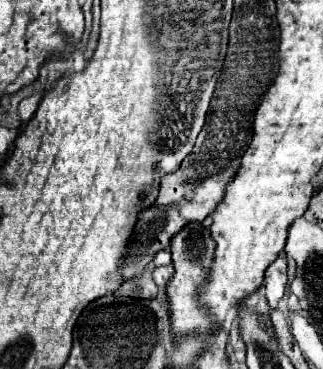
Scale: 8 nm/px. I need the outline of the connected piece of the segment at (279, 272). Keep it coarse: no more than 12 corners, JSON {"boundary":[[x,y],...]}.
{"boundary":[[285,252],[265,270],[265,294],[271,310],[287,288]]}

